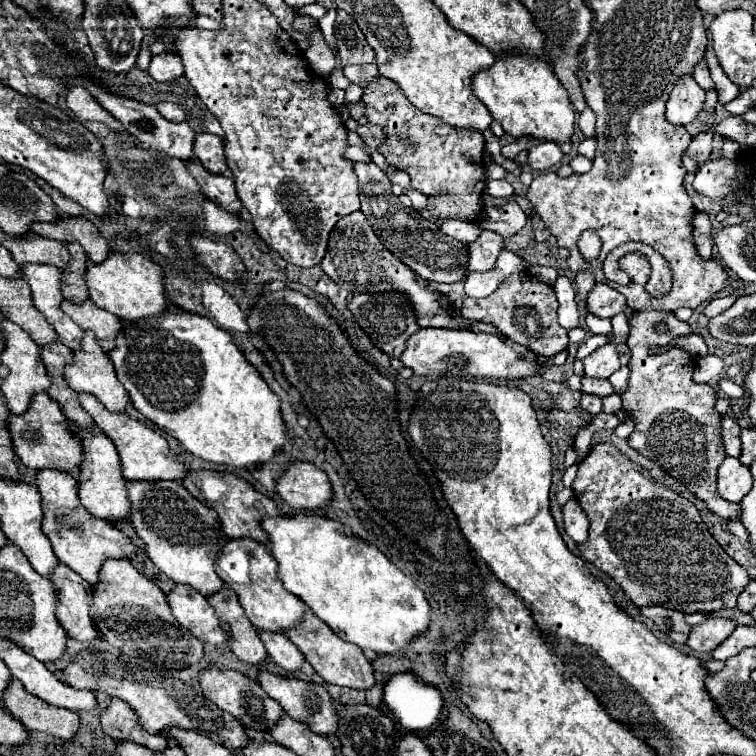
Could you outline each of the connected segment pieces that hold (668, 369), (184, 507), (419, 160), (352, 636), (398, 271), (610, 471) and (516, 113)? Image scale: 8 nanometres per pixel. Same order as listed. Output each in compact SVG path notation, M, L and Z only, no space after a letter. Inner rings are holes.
M634 311L630 323L630 387L622 395L626 411L632 411L636 429L628 437L632 449L640 455L656 461L670 477L688 485L688 489L702 499L708 509L722 519L740 519L740 505L724 501L716 491L716 459L724 459L724 445L720 437L720 413L714 409L716 391L710 385L692 381L694 359L682 351L670 347L670 341L678 335L688 335L688 323L682 323L674 313L666 311ZM664 323L666 331L656 331L656 325ZM652 347L666 347L664 353L652 353Z
M126 481L126 489L128 489L128 499L130 499L130 521L138 537L144 541L144 551L152 559L152 563L164 575L168 575L174 583L190 585L198 589L204 597L222 589L224 583L214 571L214 561L218 557L218 551L228 541L228 537L224 535L218 523L216 511L212 511L208 505L192 497L180 481Z
M386 77L370 81L360 101L364 103L368 123L382 127L386 135L378 151L392 167L406 171L412 179L412 187L428 197L428 205L418 209L420 217L432 223L442 219L478 221L484 211L482 193L486 189L482 133L464 133L464 129L452 129L438 117L422 113L404 97L400 87Z
M278 515L262 519L262 529L266 531L270 543L270 553L278 563L278 577L284 587L308 605L338 637L358 645L360 649L370 649L380 655L398 653L412 639L416 639L430 623L430 603L424 593L406 577L382 551L366 541L346 535L338 521L320 515Z
M362 211L350 213L336 223L336 229L330 233L328 253L324 255L320 267L324 273L342 289L352 293L382 293L382 291L398 291L404 293L412 303L416 323L420 327L444 327L444 329L470 329L466 323L454 317L454 307L444 307L438 293L426 285L416 281L416 273L400 263L374 235L366 215Z
M592 445L592 453L578 465L572 491L590 521L588 539L578 543L582 557L610 575L636 607L664 605L682 613L710 613L724 607L736 607L738 595L750 581L746 569L724 553L694 503L656 481L642 465L632 463L622 455L616 445Z
M498 55L492 69L486 69L472 79L472 91L488 107L492 117L504 127L506 135L514 139L532 137L540 141L552 141L560 145L562 153L570 151L568 143L574 133L576 111L566 89L560 85L544 59Z

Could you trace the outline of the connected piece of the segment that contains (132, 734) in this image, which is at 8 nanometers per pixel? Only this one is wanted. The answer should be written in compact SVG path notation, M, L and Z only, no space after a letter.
M112 697L106 711L100 713L100 725L102 725L104 733L114 739L134 741L152 751L160 751L160 749L168 747L166 737L150 735L144 729L140 729L140 723L136 721L136 713L132 713L132 709L128 709L126 701L116 699L116 697Z

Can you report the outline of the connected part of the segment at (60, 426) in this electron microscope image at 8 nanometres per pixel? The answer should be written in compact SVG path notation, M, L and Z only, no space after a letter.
M36 393L22 415L10 415L8 417L8 433L12 437L14 453L22 459L22 463L28 469L62 469L62 471L74 471L80 467L82 461L82 447L80 441L70 433L68 421L64 413L60 411L60 405L52 401L46 393Z

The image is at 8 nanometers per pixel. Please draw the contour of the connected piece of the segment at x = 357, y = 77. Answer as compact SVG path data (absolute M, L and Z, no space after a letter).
M348 65L344 67L344 75L350 79L350 83L356 83L360 87L364 87L368 83L368 79L378 75L376 65Z

